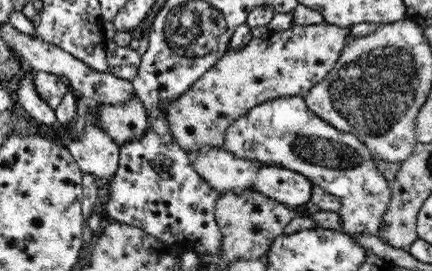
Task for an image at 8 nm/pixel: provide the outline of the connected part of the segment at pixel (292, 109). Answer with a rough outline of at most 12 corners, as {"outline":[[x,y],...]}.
{"outline":[[302,97],[254,106],[227,150],[342,198],[342,234],[378,236],[391,181]]}

